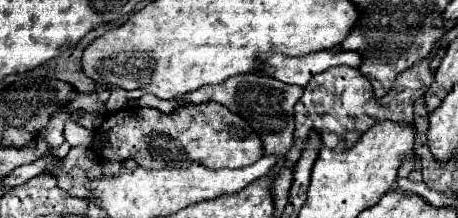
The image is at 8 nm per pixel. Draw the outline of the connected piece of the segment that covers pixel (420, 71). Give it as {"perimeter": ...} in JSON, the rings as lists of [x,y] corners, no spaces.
{"perimeter":[[[438,48],[432,50],[432,54],[426,60],[402,72],[394,80],[394,86],[390,88],[390,92],[380,100],[374,98],[370,82],[364,78],[364,74],[360,74],[358,68],[338,66],[336,70],[326,70],[324,74],[318,74],[316,78],[312,78],[312,82],[308,82],[300,102],[294,108],[294,137],[305,141],[310,131],[315,130],[320,134],[324,145],[334,149],[340,142],[346,142],[348,146],[352,146],[368,128],[384,120],[392,120],[398,124],[414,124],[412,106],[416,98],[424,96],[434,82],[430,60],[434,58],[436,52]]]}

